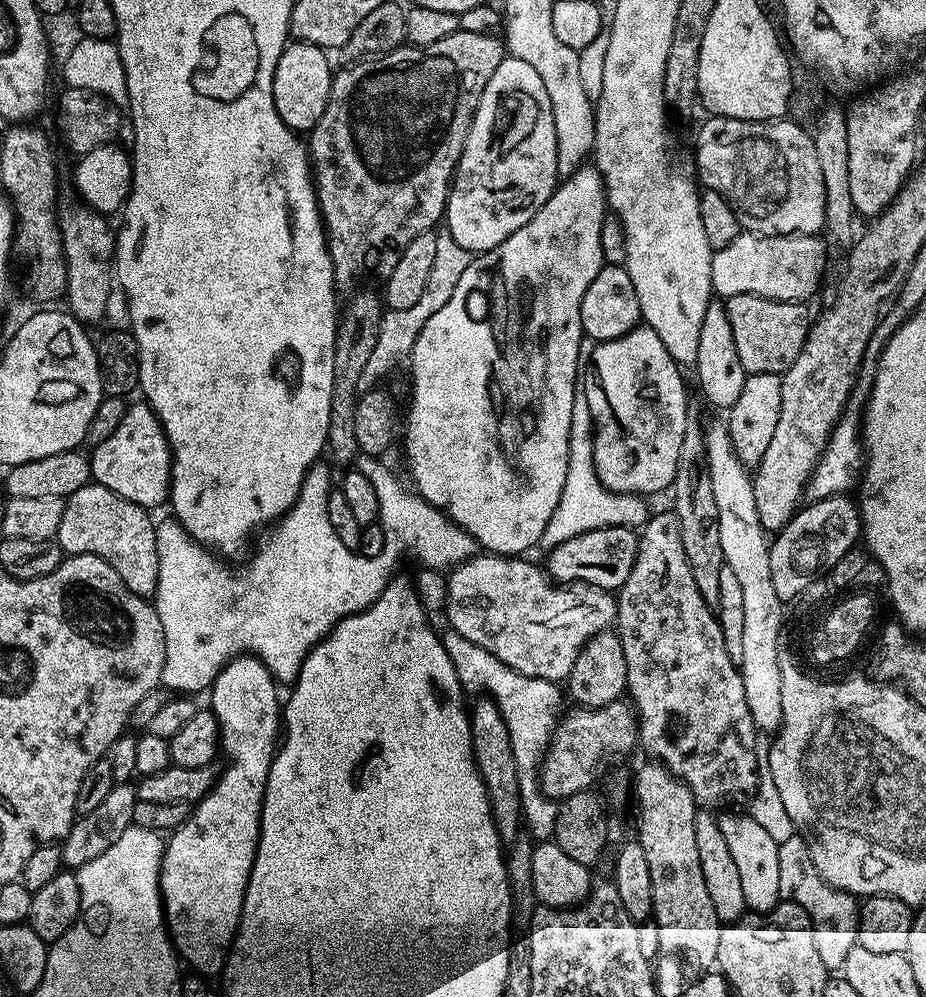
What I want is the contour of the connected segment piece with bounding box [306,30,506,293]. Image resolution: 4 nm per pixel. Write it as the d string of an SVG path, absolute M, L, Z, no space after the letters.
M461 30L450 34L450 38L442 38L442 42L434 42L434 46L425 48L401 46L392 51L385 51L375 58L365 58L351 66L344 66L341 72L339 69L333 75L326 110L322 110L322 118L312 127L306 143L308 155L312 161L316 200L320 204L320 219L324 221L324 234L328 238L328 253L332 259L336 287L341 293L348 291L351 293L357 287L355 284L363 276L370 275L371 272L377 272L380 278L386 278L392 273L393 261L398 255L397 250L414 242L414 238L418 238L418 234L433 231L437 227L435 224L439 220L441 223L445 219L448 189L456 170L456 164L460 161L476 107L482 98L482 90L486 90L486 82L490 82L490 78L494 78L494 70L498 70L498 66L506 59L505 41L499 35L496 36L491 36L488 32Z

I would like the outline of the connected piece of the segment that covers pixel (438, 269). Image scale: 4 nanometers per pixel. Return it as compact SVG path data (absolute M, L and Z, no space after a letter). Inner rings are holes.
M447 230L437 231L436 241L438 246L434 257L434 267L430 270L430 282L426 282L426 290L422 294L422 299L416 305L410 306L410 310L385 311L383 318L380 319L378 342L374 342L374 350L370 353L370 359L366 361L366 366L362 366L361 389L377 387L383 381L380 379L384 376L384 366L390 370L400 360L405 361L411 357L414 342L418 334L422 334L422 326L426 326L429 318L433 314L438 314L438 310L442 310L446 302L450 302L451 296L454 295L454 286L458 286L462 278L462 270L466 270L466 266L472 261L473 253L458 246L458 242L454 242L454 238ZM380 360L384 360L384 364Z

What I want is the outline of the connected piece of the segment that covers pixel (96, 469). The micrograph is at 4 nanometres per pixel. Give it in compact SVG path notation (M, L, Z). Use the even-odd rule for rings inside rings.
M146 402L139 403L129 403L118 430L114 430L114 434L106 438L106 442L97 444L91 449L92 480L106 486L114 494L134 502L140 508L153 510L152 508L168 500L168 489L172 487L172 446L166 438L164 427L160 425L160 419L156 417L154 409Z

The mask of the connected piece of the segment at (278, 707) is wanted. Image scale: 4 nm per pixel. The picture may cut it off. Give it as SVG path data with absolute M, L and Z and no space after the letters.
M247 654L235 656L216 675L216 681L212 683L210 689L210 695L212 695L210 710L216 715L216 720L220 724L220 746L223 755L228 755L229 764L226 766L223 765L216 784L194 805L191 811L189 811L188 820L167 837L164 845L164 857L162 858L162 866L160 867L160 898L164 901L164 914L168 926L168 935L172 937L172 947L176 949L179 959L185 965L188 963L190 966L188 968L193 973L199 973L205 978L212 978L215 972L216 975L223 973L224 963L228 961L228 950L232 947L232 942L235 940L240 927L240 915L244 909L246 886L250 878L250 870L254 866L254 858L256 857L258 842L260 841L260 815L262 814L262 806L264 805L264 791L266 790L268 775L270 774L272 758L278 751L278 737L282 732L282 700L281 697L280 700L276 697L276 688L278 689L278 681L272 677L270 670L260 661L260 657L258 656Z

